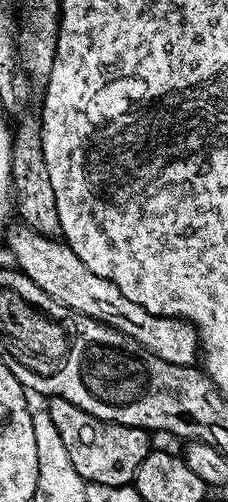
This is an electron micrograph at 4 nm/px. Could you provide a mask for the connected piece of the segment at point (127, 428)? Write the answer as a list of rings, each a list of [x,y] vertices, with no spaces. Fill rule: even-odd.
[[[50,398],[45,407],[53,427],[61,434],[61,443],[69,451],[69,460],[73,463],[77,475],[93,485],[131,485],[137,475],[137,467],[152,452],[152,434],[145,429],[132,425],[118,425],[112,421],[102,421],[69,403],[69,399]]]

